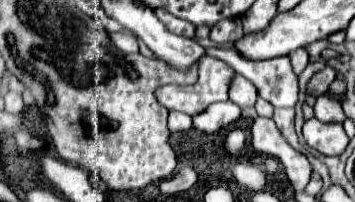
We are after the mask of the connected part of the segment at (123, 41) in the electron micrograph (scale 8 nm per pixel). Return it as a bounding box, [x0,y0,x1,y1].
[110,32,138,54]

